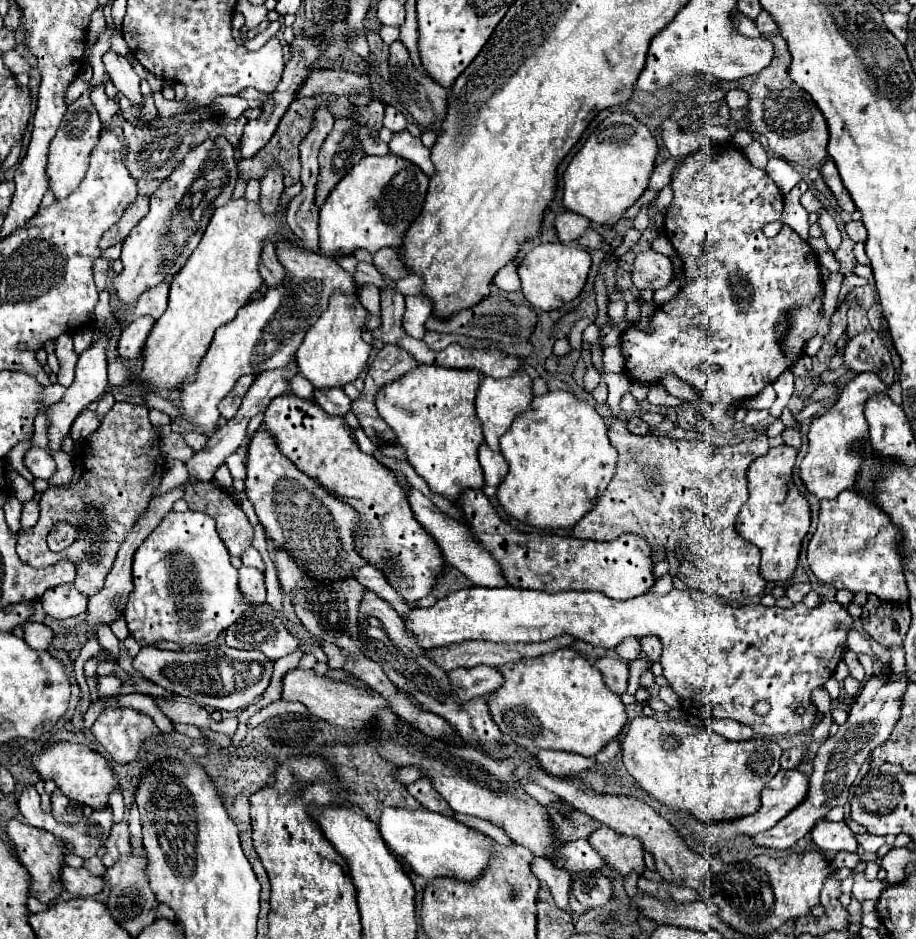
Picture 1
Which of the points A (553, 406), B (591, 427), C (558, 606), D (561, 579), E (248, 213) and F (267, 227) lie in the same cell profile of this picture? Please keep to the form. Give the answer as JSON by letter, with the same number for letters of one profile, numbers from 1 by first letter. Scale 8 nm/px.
{"A":1,"B":1,"C":2,"D":3,"E":4,"F":4}

